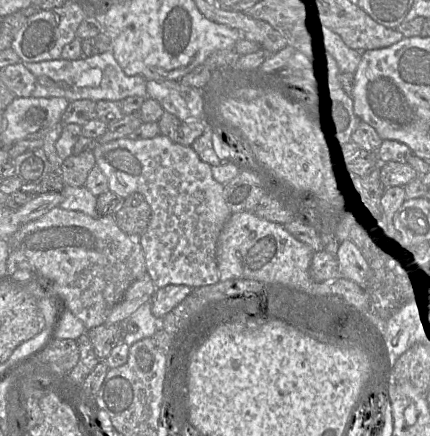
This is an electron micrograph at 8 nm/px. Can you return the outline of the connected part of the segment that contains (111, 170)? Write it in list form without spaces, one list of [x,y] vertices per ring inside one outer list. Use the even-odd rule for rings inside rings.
[[[159,134],[151,139],[133,140],[128,137],[124,137],[108,143],[97,144],[93,150],[93,154],[95,157],[96,165],[102,170],[108,179],[110,191],[115,193],[121,199],[125,199],[133,193],[141,193],[151,208],[151,219],[146,231],[140,236],[140,244],[145,258],[146,271],[149,274],[155,287],[159,289],[173,284],[187,285],[191,288],[197,288],[219,282],[220,279],[217,266],[218,237],[232,213],[228,208],[224,198],[224,185],[214,179],[212,174],[212,166],[210,166],[208,163],[203,162],[191,146],[183,146],[178,144],[162,134]]]

